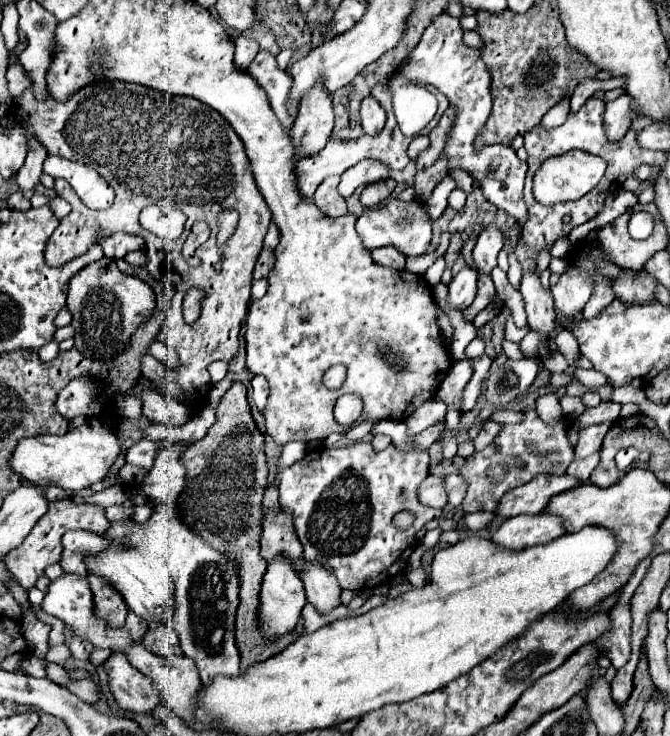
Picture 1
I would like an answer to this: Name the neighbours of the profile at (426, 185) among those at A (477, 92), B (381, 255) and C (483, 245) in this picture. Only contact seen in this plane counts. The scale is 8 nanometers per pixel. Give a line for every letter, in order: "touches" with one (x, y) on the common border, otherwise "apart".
A: touches (447, 161)
B: apart
C: apart

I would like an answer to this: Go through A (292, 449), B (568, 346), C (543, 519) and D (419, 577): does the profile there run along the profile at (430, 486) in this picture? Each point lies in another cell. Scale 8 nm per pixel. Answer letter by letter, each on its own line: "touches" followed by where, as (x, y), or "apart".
A: apart
B: apart
C: apart
D: apart

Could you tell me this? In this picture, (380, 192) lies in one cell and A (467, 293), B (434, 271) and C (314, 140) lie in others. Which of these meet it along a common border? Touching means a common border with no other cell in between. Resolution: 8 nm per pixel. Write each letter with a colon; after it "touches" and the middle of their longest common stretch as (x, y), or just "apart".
A: apart
B: apart
C: apart

